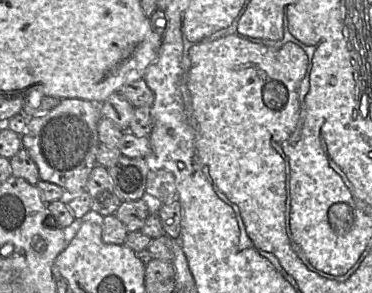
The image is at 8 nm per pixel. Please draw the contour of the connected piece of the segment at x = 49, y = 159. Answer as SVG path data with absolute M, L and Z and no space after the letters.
M61 99L49 112L30 117L21 134L22 147L36 163L40 179L62 187L67 196L85 191L90 173L97 165L98 123L102 118L99 105L85 99Z

